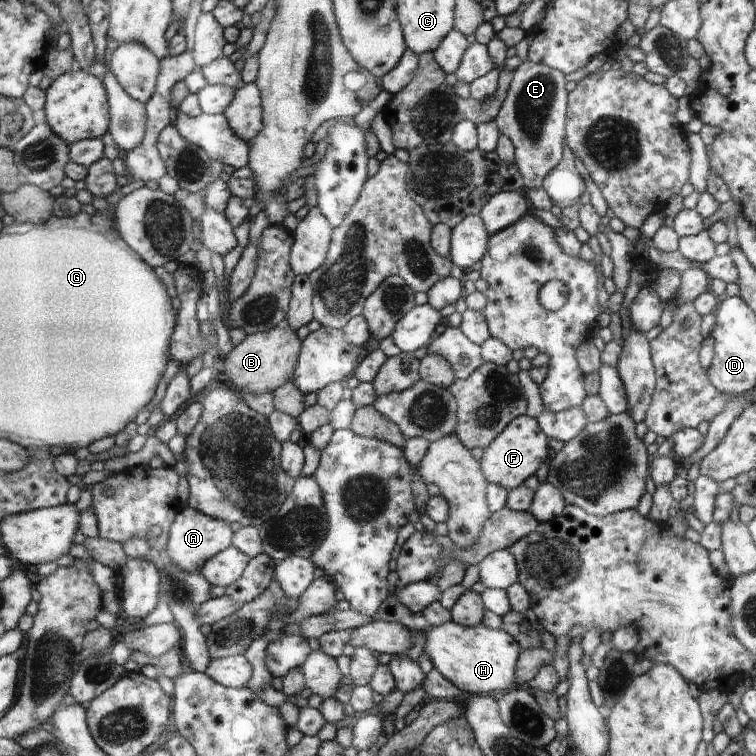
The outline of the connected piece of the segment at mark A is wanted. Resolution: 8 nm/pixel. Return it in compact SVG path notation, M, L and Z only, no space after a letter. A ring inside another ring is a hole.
M188 505L174 522L166 559L180 565L187 572L202 573L203 568L210 560L230 547L230 540L232 540L232 530L228 528L225 521Z

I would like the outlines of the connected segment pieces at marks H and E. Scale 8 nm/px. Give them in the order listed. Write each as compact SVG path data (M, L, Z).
M450 620L424 630L427 636L424 650L430 655L434 668L459 690L470 695L498 697L516 687L516 663L522 650L503 629L493 630L484 624L464 627Z
M522 61L512 73L511 84L495 124L515 149L514 162L523 177L523 191L540 189L544 178L562 159L564 124L567 124L564 76L549 66Z

